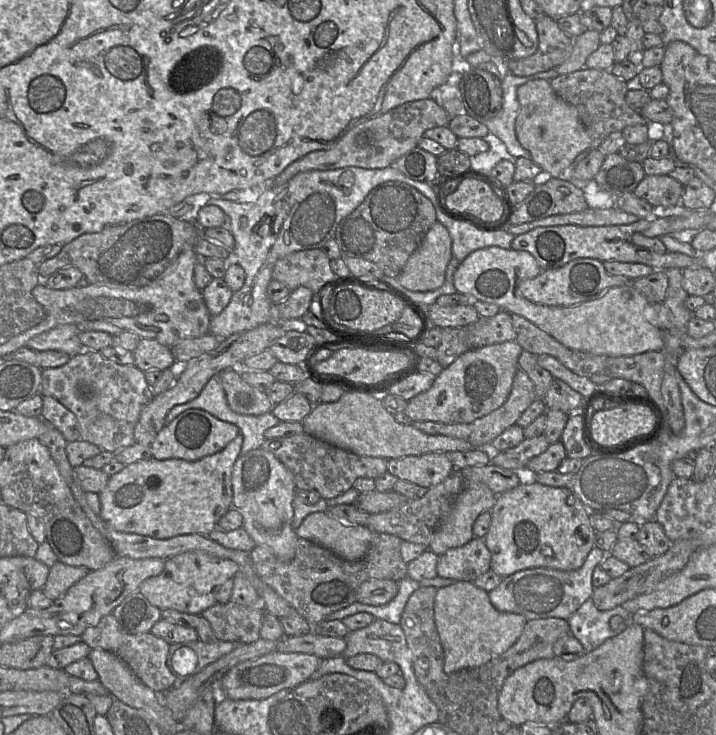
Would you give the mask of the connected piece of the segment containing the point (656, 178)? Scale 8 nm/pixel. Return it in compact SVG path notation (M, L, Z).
M646 175L633 193L653 207L666 208L682 205L684 186L669 175Z

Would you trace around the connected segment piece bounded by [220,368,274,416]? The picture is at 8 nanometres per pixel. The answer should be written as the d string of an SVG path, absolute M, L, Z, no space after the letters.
M231 368L220 374L220 381L225 391L231 410L241 415L259 416L270 412L273 404L266 391L260 391L246 383L239 368Z

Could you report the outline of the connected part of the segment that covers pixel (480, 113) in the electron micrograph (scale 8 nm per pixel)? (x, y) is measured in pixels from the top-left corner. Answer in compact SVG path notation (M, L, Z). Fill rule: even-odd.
M480 68L464 74L459 89L466 114L483 123L494 118L503 105L502 80Z

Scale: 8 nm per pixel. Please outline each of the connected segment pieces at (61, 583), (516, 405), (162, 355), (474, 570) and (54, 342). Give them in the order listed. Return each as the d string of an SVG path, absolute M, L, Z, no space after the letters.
M57 561L50 567L44 594L51 600L62 597L73 585L88 575L90 570L86 567L70 566Z
M518 369L511 392L507 400L496 410L491 413L477 418L469 423L446 424L434 421L411 421L411 424L424 433L430 435L447 435L468 441L474 448L489 448L489 444L507 428L517 423L519 417L536 399L534 385L529 376L522 369Z
M141 338L133 351L134 365L142 371L171 369L176 360L170 347L154 339Z
M474 537L463 546L447 550L440 555L437 576L455 581L471 581L491 567L491 553L485 539Z
M74 324L59 325L31 338L26 346L34 351L57 350L71 357L84 350L79 339L80 330Z

